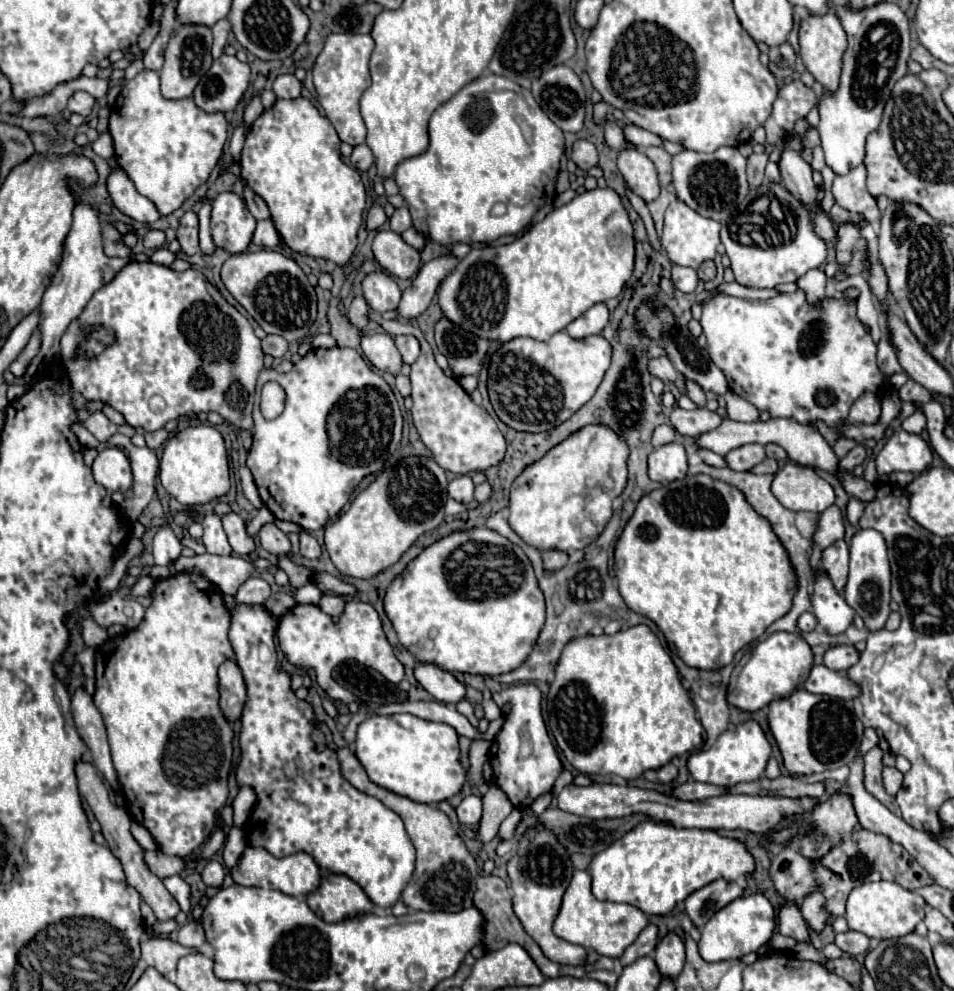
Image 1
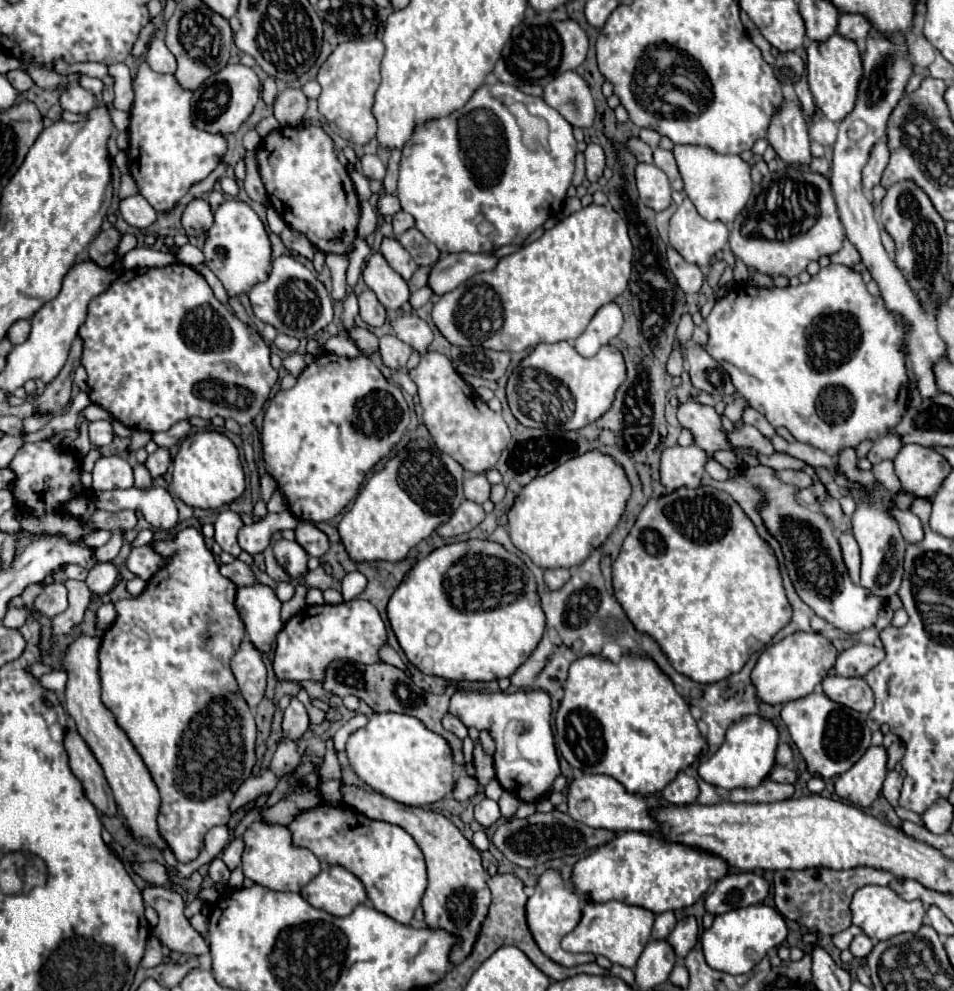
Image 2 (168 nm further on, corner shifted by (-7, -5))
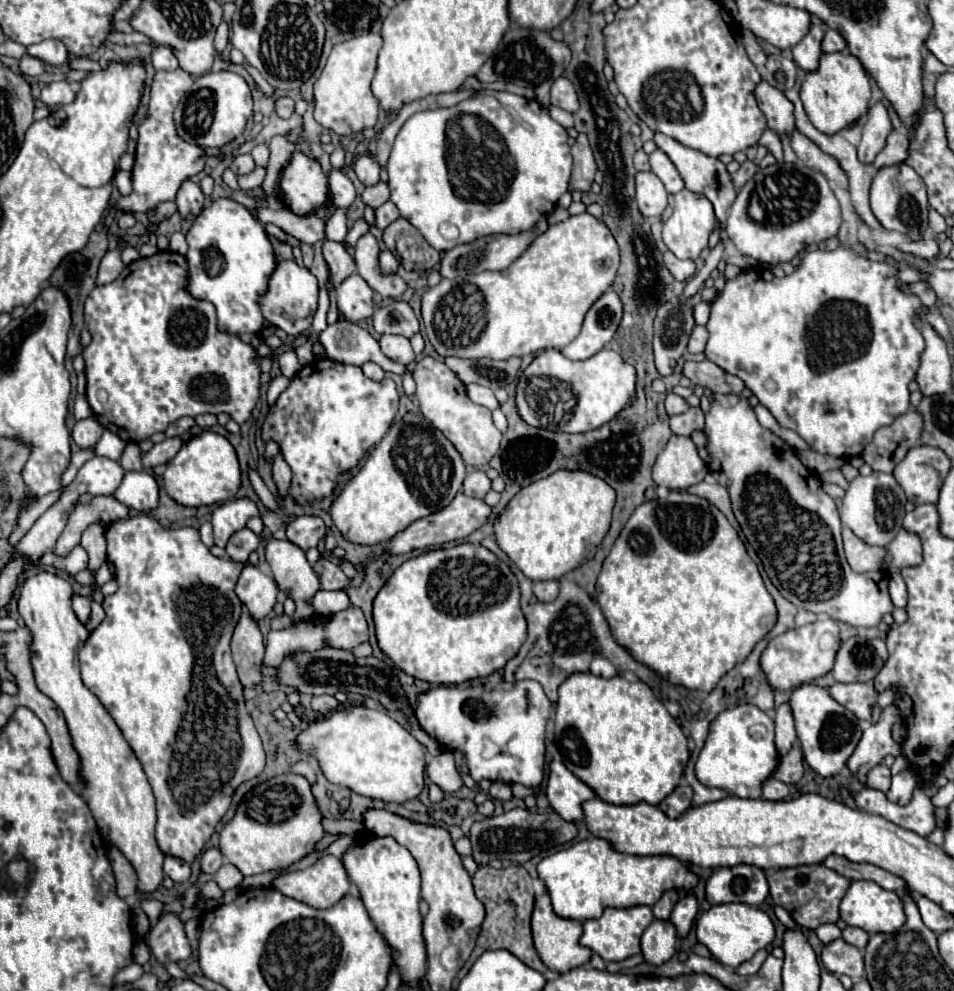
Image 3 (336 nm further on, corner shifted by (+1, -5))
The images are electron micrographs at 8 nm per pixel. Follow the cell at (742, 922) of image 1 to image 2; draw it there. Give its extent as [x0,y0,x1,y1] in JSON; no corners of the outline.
[700,905,786,975]

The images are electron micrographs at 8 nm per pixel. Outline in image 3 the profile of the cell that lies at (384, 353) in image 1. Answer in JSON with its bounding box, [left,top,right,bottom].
[380,335,414,365]

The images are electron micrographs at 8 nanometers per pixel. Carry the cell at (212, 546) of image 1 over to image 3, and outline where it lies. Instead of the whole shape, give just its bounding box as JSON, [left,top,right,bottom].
[212,499,258,547]

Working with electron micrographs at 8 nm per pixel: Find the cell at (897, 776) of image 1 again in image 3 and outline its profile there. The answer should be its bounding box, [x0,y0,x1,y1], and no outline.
[866,763,890,793]

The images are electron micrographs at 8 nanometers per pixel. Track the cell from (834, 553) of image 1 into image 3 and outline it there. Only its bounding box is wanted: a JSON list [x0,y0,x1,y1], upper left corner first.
[842,529,884,573]

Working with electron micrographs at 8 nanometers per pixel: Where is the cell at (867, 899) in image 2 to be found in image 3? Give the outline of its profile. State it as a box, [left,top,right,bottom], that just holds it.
[840,881,906,935]

